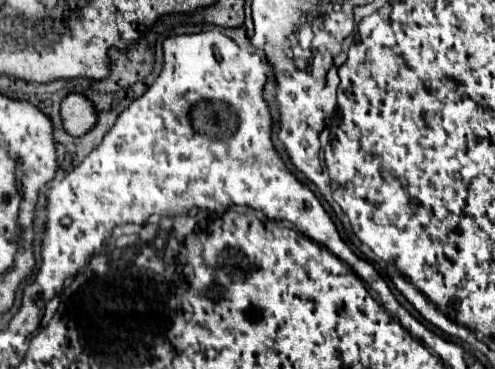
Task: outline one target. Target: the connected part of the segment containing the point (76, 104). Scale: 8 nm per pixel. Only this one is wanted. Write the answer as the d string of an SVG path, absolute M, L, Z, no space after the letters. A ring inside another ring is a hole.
M68 94L62 98L60 118L70 136L82 136L94 124L94 108L82 94Z

